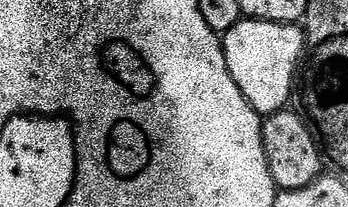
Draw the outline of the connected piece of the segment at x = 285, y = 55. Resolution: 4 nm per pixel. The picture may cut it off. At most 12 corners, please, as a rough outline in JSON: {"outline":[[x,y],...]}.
{"outline":[[241,19],[226,67],[261,115],[293,100],[299,24]]}

